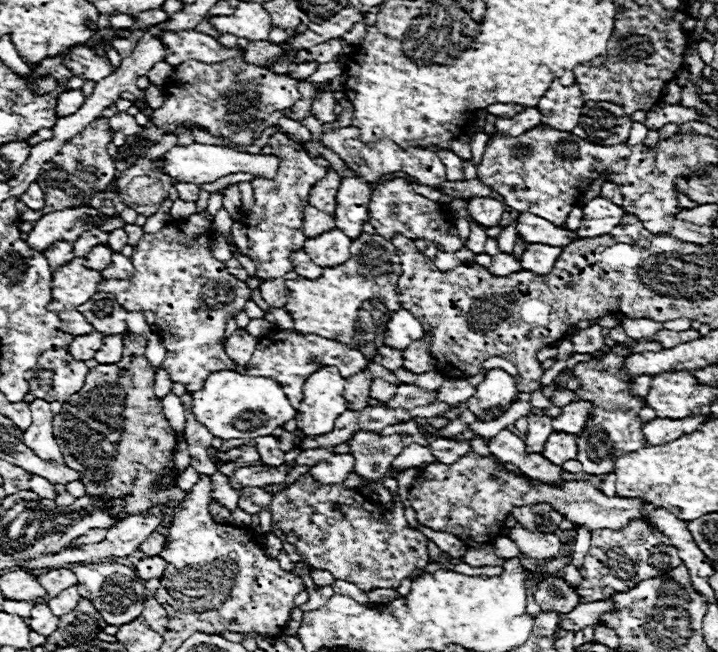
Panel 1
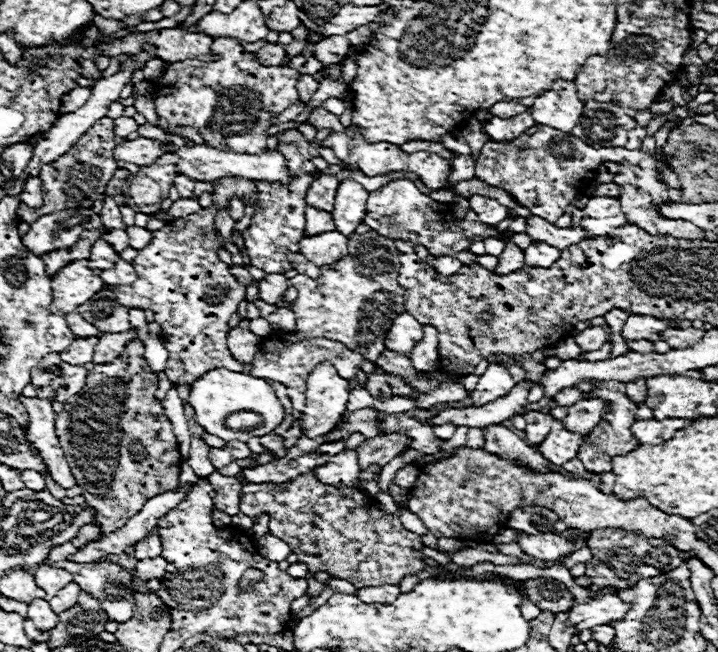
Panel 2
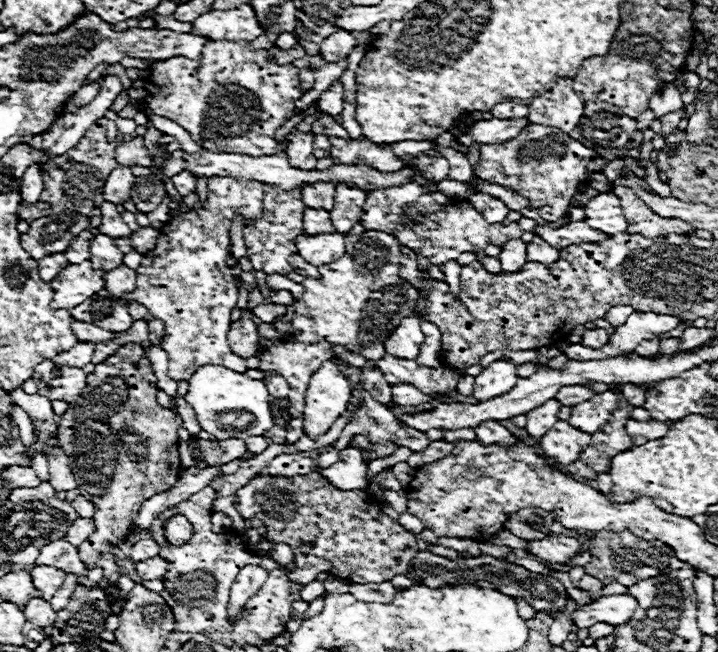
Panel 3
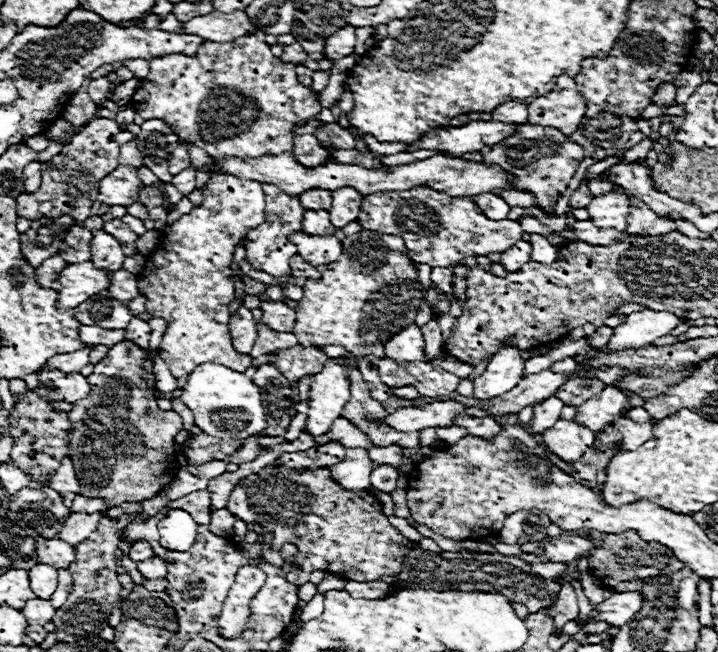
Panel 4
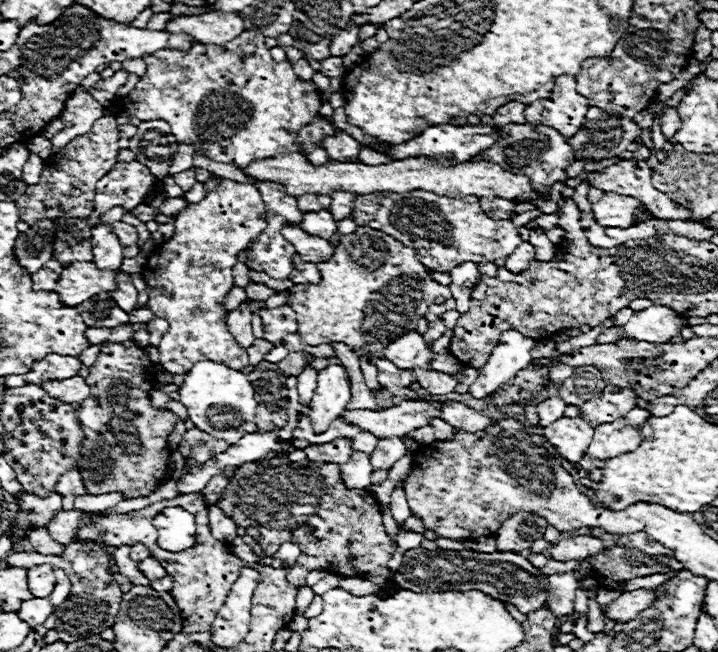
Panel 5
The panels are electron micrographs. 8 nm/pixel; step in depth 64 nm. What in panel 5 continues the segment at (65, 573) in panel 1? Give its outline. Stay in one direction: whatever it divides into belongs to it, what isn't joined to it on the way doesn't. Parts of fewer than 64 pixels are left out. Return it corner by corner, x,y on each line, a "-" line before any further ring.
50,564
28,568
28,590
36,598
46,598
54,590
54,568

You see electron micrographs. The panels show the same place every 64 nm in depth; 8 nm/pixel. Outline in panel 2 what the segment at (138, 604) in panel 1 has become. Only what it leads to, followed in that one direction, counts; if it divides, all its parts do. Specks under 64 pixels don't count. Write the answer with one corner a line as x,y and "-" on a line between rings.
66,542
66,544
60,544
60,546
54,546
48,556
46,556
46,564
50,566
58,566
66,572
70,572
74,576
74,580
80,584
82,590
86,590
88,594
94,594
98,600
102,600
102,606
106,610
106,614
116,620
116,622
124,622
126,618
132,616
132,608
134,608
134,602
132,602
132,590
136,588
132,584
132,576
118,564
110,564
110,562
90,562
90,564
82,564
82,562
72,562
68,560
70,554
76,554
76,548

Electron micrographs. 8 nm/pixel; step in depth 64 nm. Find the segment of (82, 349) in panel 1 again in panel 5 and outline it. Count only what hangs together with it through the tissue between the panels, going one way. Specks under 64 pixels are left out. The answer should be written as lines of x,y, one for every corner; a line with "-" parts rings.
48,354
46,358
32,364
30,372
24,374
24,380
34,384
42,384
46,380
64,380
64,378
72,378
80,368
82,364
78,362
76,356

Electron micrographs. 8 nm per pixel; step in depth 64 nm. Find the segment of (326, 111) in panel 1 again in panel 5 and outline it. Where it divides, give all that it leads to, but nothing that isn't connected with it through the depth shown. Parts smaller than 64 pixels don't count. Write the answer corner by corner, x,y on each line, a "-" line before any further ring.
340,132
340,134
332,136
332,138
324,138
322,146
326,146
326,152
328,152
330,160
334,160
334,162
354,160
360,154
358,142
352,136
348,136
346,132

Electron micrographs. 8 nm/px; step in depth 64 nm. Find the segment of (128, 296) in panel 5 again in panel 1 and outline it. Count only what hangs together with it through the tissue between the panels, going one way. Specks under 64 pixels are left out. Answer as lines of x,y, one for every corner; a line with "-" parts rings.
114,252
114,262
106,270
102,270
102,278
106,280
128,280
132,276
134,276
134,266
120,252

